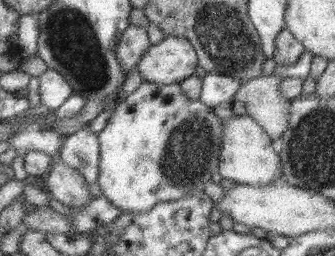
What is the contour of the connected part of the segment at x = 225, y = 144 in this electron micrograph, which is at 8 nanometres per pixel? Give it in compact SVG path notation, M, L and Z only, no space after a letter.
M245 114L232 115L226 120L222 119L220 138L217 172L221 178L248 186L264 186L280 178L281 168L275 143L270 141L271 138L257 123L255 117Z

